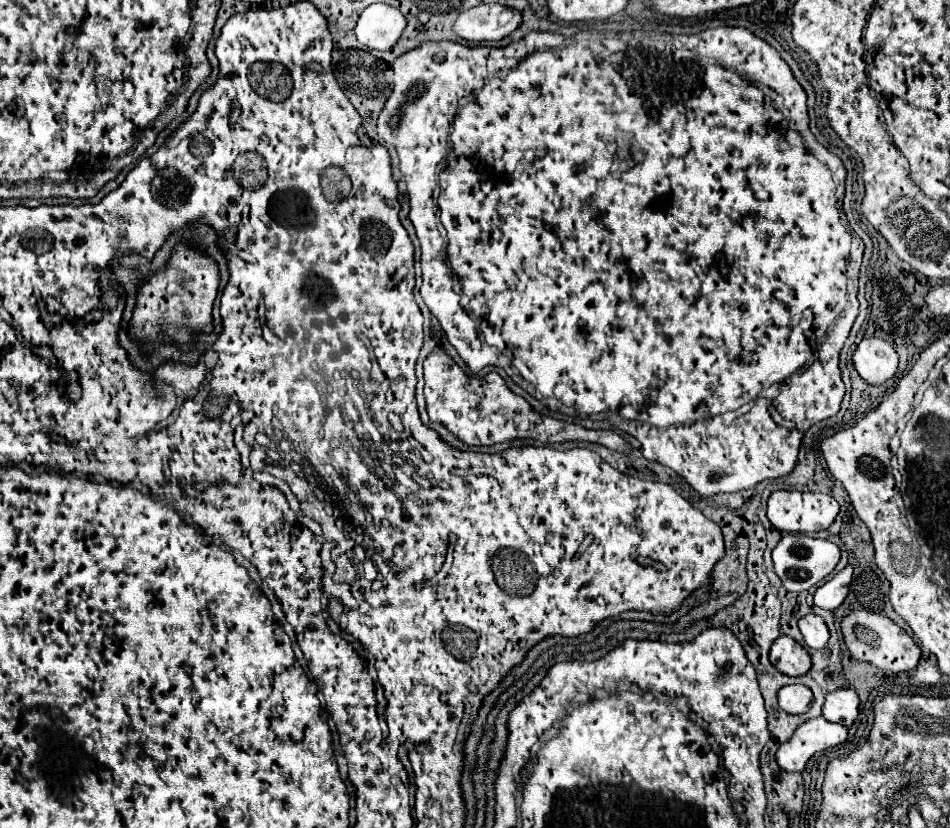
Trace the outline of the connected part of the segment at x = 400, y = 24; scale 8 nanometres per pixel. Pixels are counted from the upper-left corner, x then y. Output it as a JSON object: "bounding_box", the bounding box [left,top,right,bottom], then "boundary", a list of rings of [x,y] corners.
{"bounding_box":[355,4,407,50],"boundary":[[[371,4],[355,24],[359,44],[375,50],[389,50],[401,36],[407,20],[389,4]]]}

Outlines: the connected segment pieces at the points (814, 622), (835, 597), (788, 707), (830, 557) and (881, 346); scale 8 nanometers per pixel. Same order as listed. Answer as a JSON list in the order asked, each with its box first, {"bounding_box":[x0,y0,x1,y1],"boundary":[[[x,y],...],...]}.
[{"bounding_box":[799,614,829,648],"boundary":[[[807,614],[799,620],[799,630],[807,642],[809,648],[823,648],[829,640],[829,630],[821,616]]]},{"bounding_box":[815,564,853,610],"boundary":[[[847,564],[841,572],[837,572],[833,578],[829,578],[825,584],[821,584],[815,592],[815,604],[825,608],[825,610],[835,610],[843,604],[847,592],[849,592],[849,584],[851,584],[851,576],[853,576],[853,568]]]},{"bounding_box":[779,684,813,714],"boundary":[[[787,684],[779,690],[779,706],[789,714],[805,714],[813,704],[813,692],[803,684]]]},{"bounding_box":[773,534,841,592],"boundary":[[[785,534],[773,548],[775,572],[789,592],[803,592],[815,586],[817,582],[821,582],[825,576],[829,576],[835,570],[839,556],[841,556],[841,550],[837,544],[821,538],[803,536],[803,534]]]},{"bounding_box":[853,338,897,384],"boundary":[[[863,338],[853,354],[855,370],[869,384],[883,384],[897,372],[897,352],[887,340]]]}]

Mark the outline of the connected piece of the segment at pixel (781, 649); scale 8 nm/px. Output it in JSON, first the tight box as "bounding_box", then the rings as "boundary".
{"bounding_box":[769,636,811,676],"boundary":[[[779,636],[773,642],[769,660],[779,672],[787,676],[801,676],[801,674],[807,674],[811,668],[809,652],[789,636]]]}

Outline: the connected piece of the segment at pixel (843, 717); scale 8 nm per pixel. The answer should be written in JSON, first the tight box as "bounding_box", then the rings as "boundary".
{"bounding_box":[823,688,859,726],"boundary":[[[839,688],[829,692],[823,704],[823,716],[831,722],[851,726],[859,714],[859,698],[851,688]]]}

